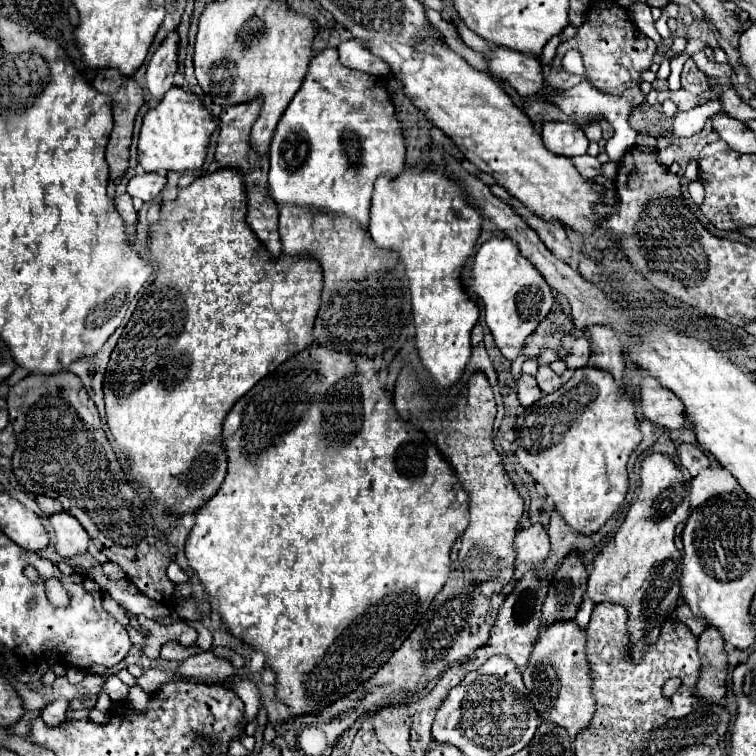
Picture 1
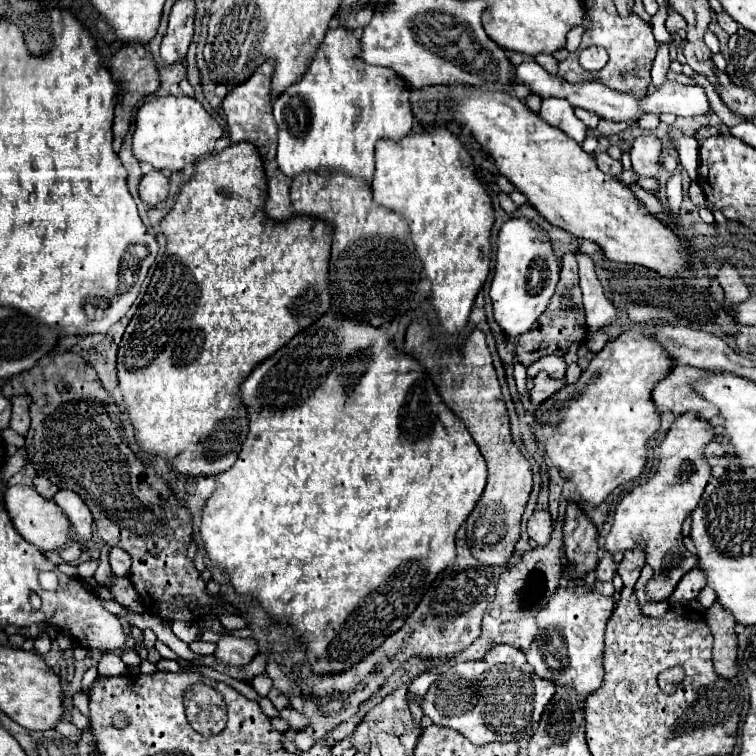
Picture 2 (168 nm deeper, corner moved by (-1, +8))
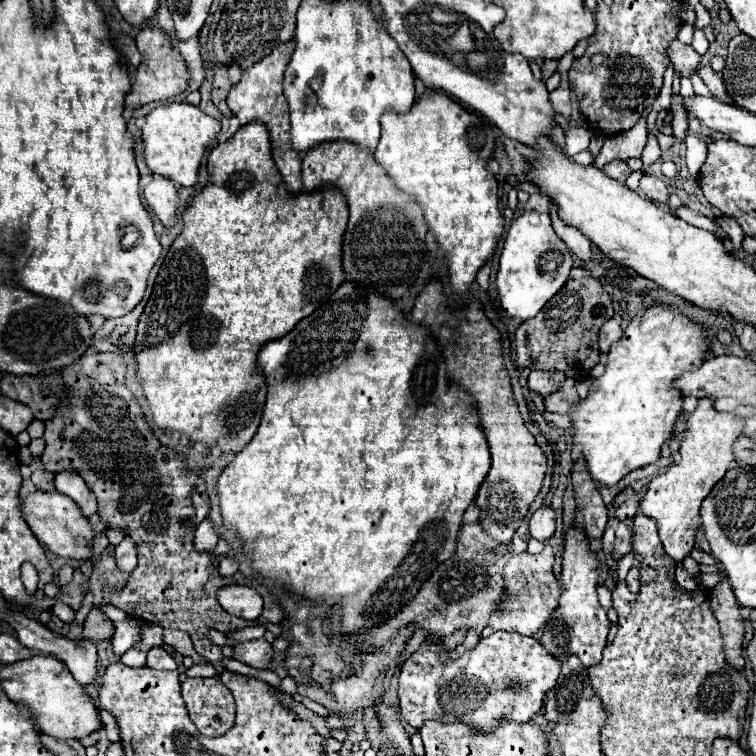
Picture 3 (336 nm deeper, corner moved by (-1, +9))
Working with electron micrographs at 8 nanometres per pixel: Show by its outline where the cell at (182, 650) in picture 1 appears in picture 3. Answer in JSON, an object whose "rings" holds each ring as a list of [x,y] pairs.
{"rings":[[[254,625],[254,627],[246,627],[246,629],[242,629],[242,631],[236,631],[234,635],[230,635],[230,639],[238,641],[238,643],[244,643],[244,641],[260,639],[264,633],[266,633],[266,627],[264,627],[264,625]]]}

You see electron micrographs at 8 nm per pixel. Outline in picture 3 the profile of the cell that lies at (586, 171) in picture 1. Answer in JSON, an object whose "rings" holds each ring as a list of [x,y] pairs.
{"rings":[[[612,161],[612,163],[608,163],[608,165],[604,167],[604,173],[606,173],[608,177],[624,183],[624,181],[628,179],[628,175],[632,173],[632,169],[630,169],[624,161]]]}

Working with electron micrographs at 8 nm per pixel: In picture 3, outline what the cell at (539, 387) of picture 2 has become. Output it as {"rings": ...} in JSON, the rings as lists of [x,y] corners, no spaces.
{"rings":[[[566,379],[564,385],[562,385],[562,389],[558,393],[548,395],[544,401],[546,401],[546,409],[550,413],[572,413],[572,407],[580,401],[580,397],[576,393],[574,381]]]}

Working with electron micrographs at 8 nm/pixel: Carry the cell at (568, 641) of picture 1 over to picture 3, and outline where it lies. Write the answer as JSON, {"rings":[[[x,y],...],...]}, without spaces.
{"rings":[[[572,525],[564,539],[564,555],[562,555],[564,589],[560,593],[558,607],[552,611],[542,637],[542,645],[556,659],[568,659],[570,655],[578,655],[584,667],[592,667],[600,663],[602,651],[606,647],[606,635],[610,631],[610,621],[606,617],[606,611],[598,603],[598,595],[596,595],[598,577],[600,577],[600,559],[596,551],[590,549],[590,541],[586,539],[584,531]]]}

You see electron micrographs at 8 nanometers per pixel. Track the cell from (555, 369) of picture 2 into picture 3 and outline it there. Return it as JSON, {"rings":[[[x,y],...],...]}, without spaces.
{"rings":[[[532,371],[528,377],[528,387],[538,395],[550,395],[558,391],[564,381],[564,373],[560,371]]]}

